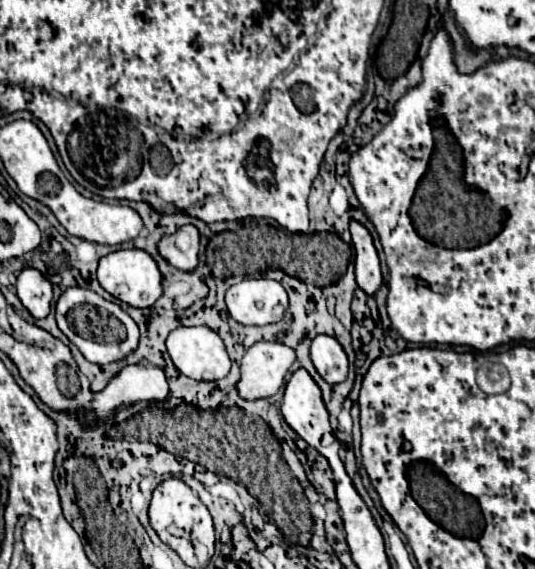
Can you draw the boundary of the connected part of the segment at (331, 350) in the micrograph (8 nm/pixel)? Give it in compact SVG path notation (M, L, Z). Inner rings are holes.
M317 335L311 343L311 359L327 383L341 383L347 377L347 355L335 337Z

